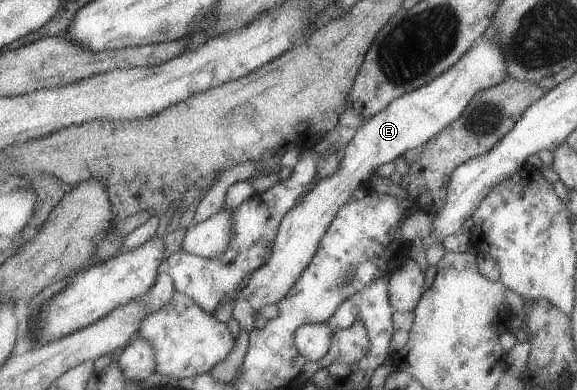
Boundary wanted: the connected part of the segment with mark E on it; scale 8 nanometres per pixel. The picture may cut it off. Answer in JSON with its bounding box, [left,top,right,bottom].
[240,33,507,311]

